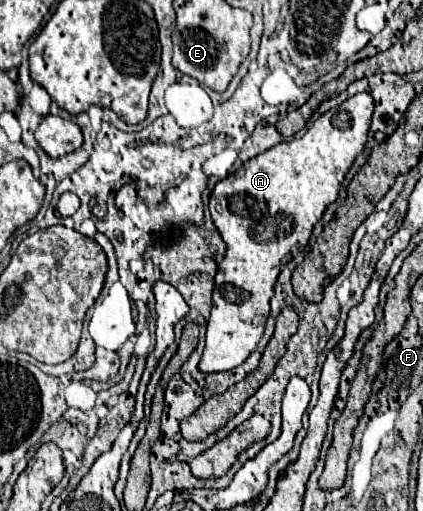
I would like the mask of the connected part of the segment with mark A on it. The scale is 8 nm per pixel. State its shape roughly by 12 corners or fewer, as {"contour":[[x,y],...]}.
{"contour":[[330,108],[210,194],[226,254],[198,370],[260,342],[280,270],[366,144]]}

